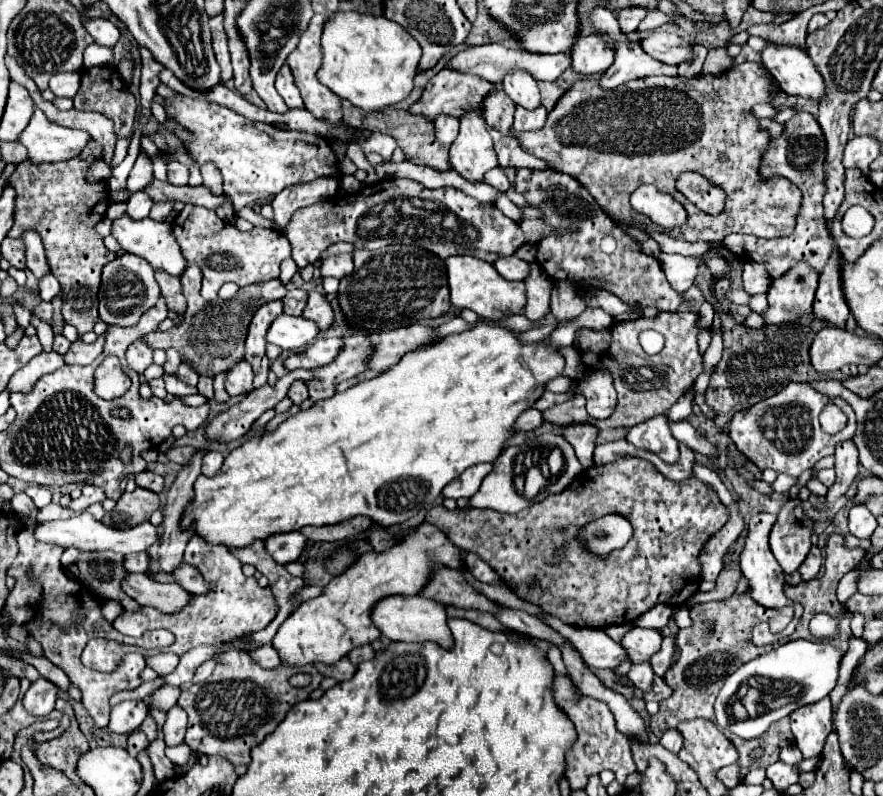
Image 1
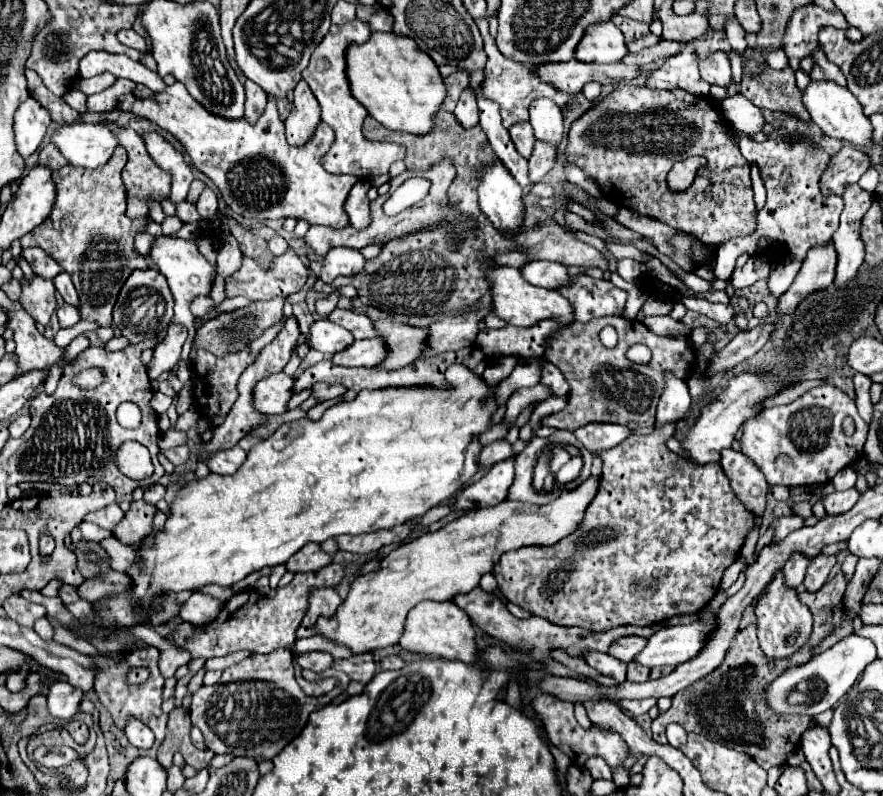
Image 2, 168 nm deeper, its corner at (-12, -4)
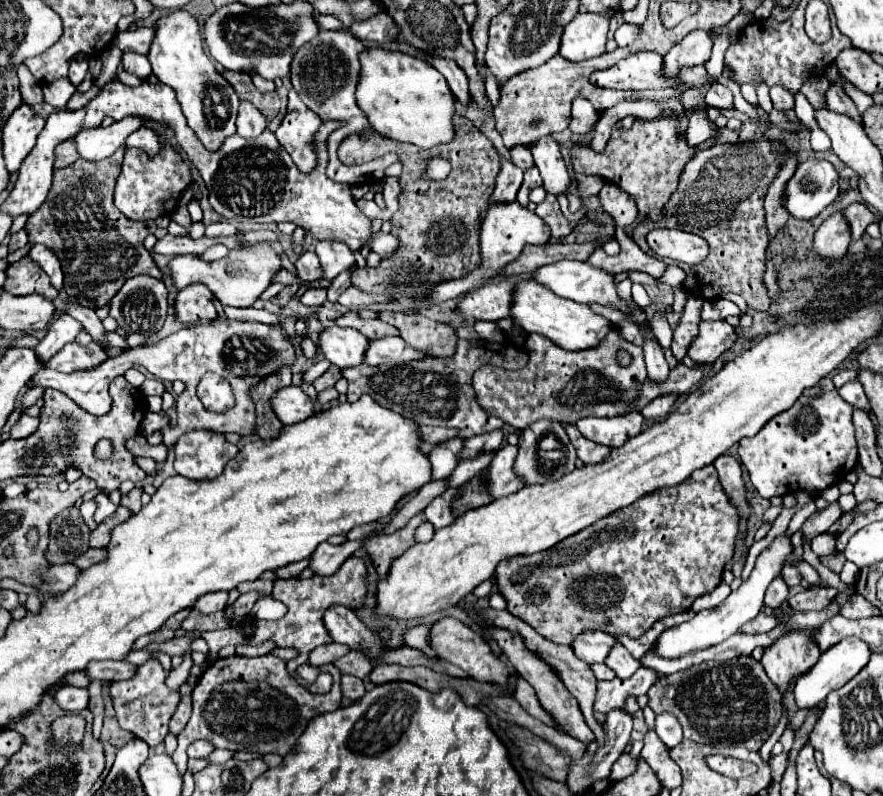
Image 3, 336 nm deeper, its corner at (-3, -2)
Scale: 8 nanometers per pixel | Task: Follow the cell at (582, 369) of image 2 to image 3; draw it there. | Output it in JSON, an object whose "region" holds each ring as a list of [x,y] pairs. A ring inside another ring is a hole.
{"region":[[[613,329],[597,349],[587,349],[587,351],[565,351],[551,343],[547,337],[531,333],[525,341],[525,349],[529,355],[529,363],[519,369],[519,371],[507,371],[501,367],[493,365],[483,365],[475,375],[473,375],[473,389],[477,393],[477,401],[481,409],[487,409],[489,415],[495,415],[503,419],[507,425],[513,429],[525,429],[537,419],[555,419],[559,423],[575,423],[581,417],[617,417],[629,413],[629,407],[633,405],[641,383],[645,381],[645,361],[643,361],[643,349],[635,347],[627,341],[623,341],[617,331]],[[617,349],[625,349],[631,355],[631,365],[623,367],[619,365],[615,357]]]}

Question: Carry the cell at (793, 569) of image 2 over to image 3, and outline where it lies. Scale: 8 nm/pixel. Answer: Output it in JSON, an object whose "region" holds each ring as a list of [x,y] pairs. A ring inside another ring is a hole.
{"region":[[[777,577],[777,579],[769,585],[769,589],[767,589],[767,593],[765,593],[765,607],[777,609],[785,599],[787,599],[787,585],[785,585],[783,577]]]}

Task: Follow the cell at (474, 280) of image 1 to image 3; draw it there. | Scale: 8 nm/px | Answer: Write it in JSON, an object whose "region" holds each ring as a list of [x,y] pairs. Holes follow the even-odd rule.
{"region":[[[523,279],[513,295],[513,307],[511,317],[527,331],[527,333],[539,333],[549,337],[555,345],[567,351],[583,351],[593,349],[601,343],[601,339],[613,329],[611,321],[605,321],[605,317],[593,313],[587,305],[579,305],[571,299],[557,297],[551,289],[543,287],[535,279]]]}

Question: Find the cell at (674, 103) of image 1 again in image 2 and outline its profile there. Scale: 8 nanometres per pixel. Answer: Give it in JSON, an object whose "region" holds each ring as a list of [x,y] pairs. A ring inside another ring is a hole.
{"region":[[[616,87],[604,101],[588,109],[578,117],[568,133],[566,159],[576,163],[588,177],[592,177],[606,199],[612,203],[636,211],[640,215],[658,219],[670,227],[686,231],[706,245],[720,247],[734,237],[746,237],[756,227],[756,203],[750,179],[750,167],[738,149],[736,139],[730,135],[730,125],[724,119],[722,107],[714,97],[690,95],[688,91],[656,91],[648,87]],[[706,155],[708,167],[700,167],[694,183],[688,191],[672,191],[666,183],[666,175],[678,157]]]}

